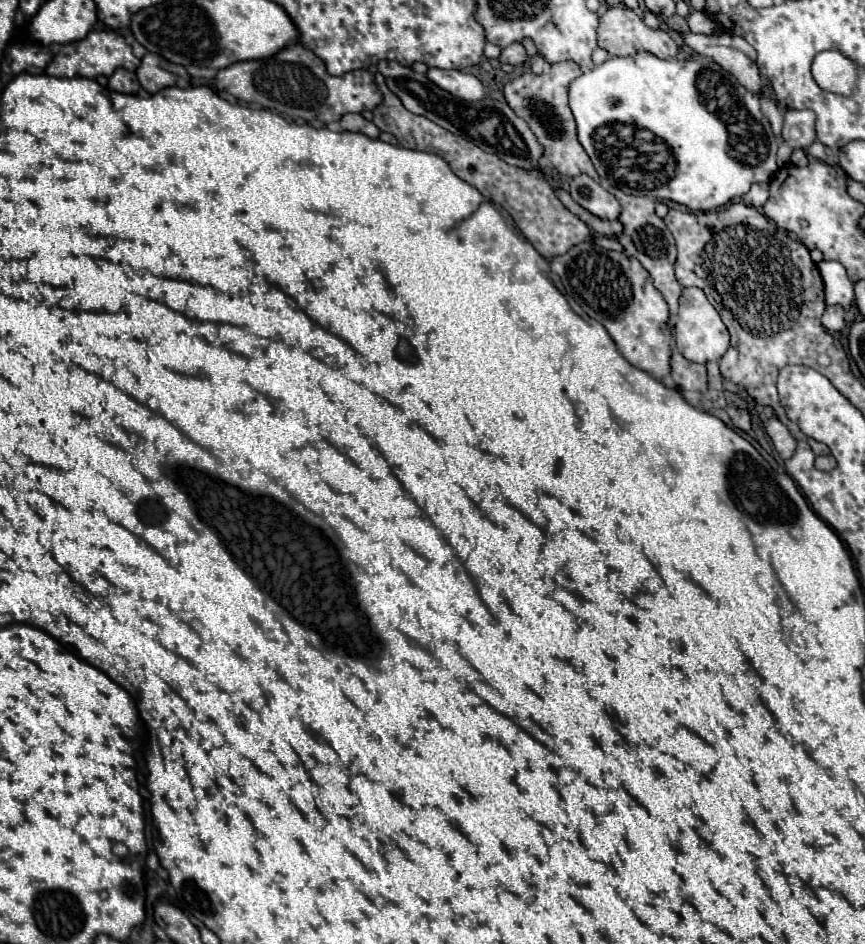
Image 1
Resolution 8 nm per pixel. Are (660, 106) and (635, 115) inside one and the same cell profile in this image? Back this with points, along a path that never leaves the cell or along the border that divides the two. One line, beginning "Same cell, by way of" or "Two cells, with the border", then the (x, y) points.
Same cell, by way of (641, 117)

